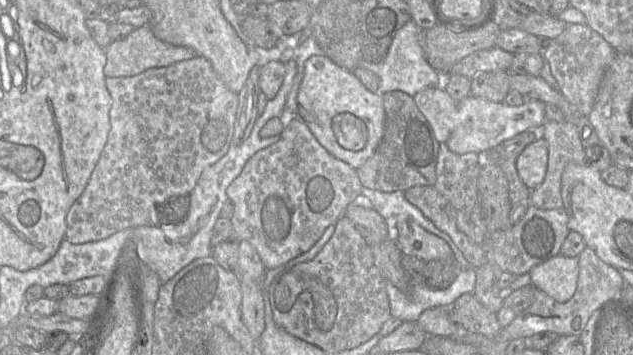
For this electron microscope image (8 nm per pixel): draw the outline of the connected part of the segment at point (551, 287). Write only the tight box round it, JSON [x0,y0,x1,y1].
[530,254,579,303]

